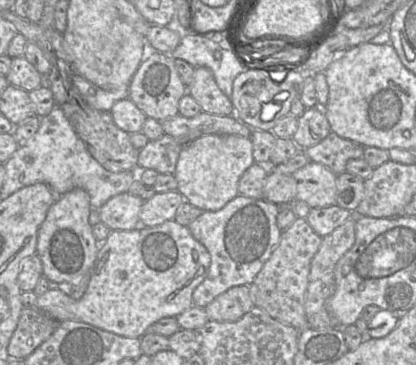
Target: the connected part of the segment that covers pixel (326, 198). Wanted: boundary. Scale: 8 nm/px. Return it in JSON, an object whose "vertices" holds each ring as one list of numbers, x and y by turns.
{"vertices":[[309,162,292,177,297,185,296,200,305,202,310,208,335,205,337,175,324,165]]}

